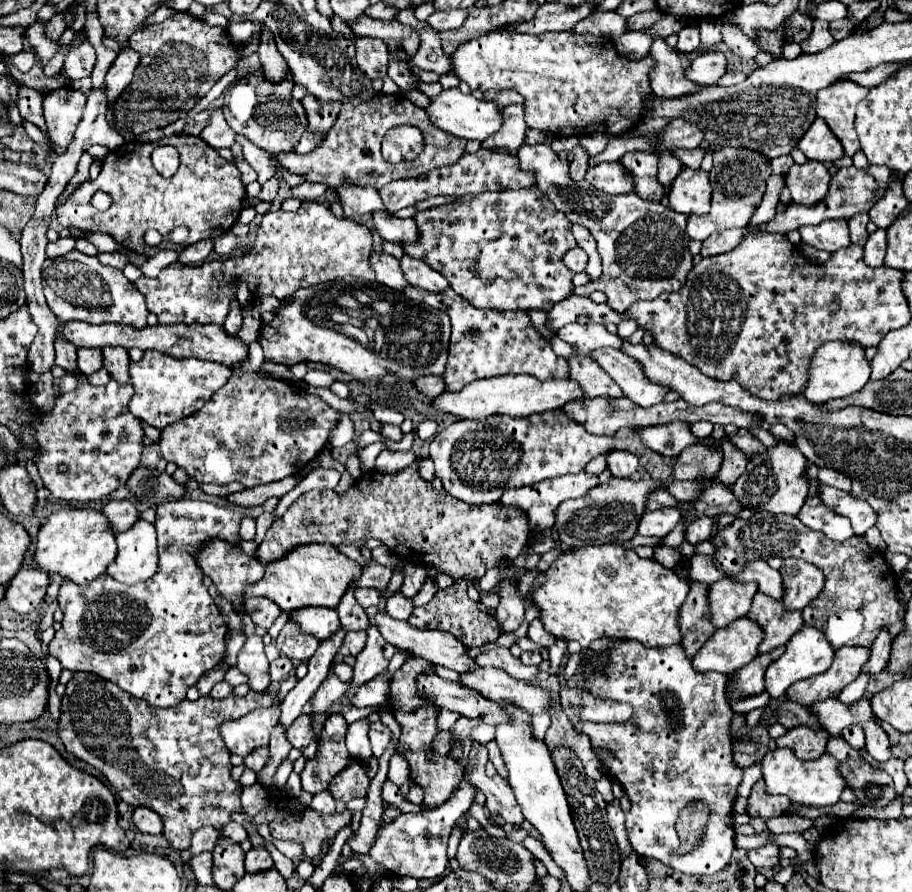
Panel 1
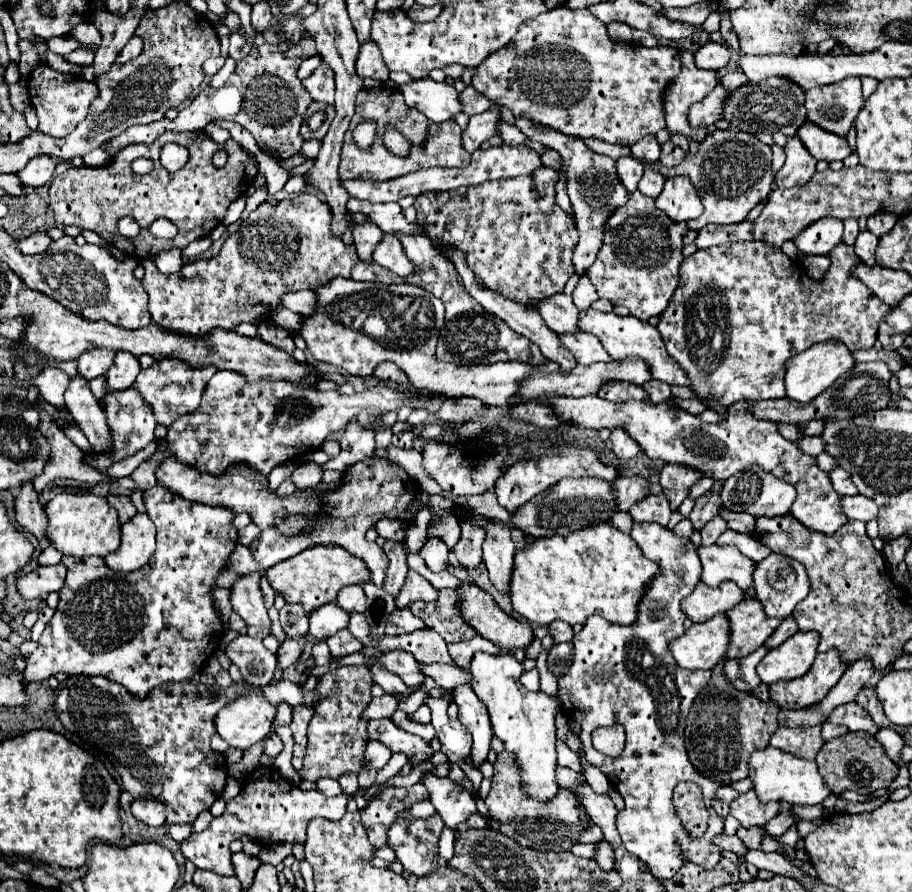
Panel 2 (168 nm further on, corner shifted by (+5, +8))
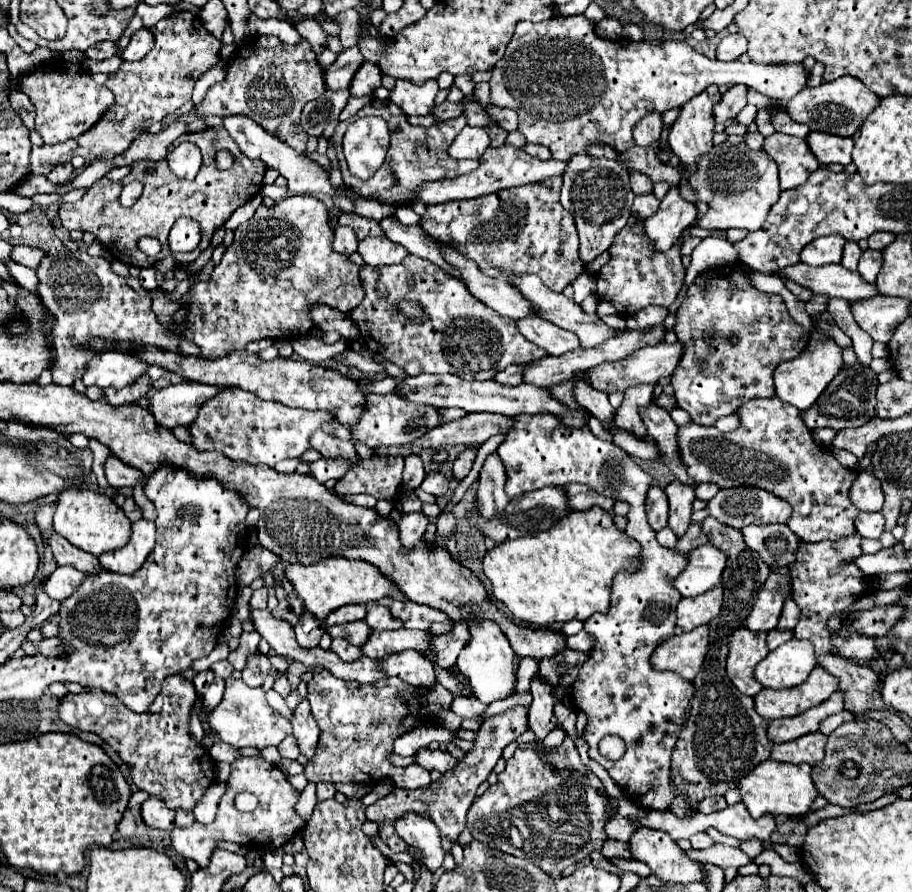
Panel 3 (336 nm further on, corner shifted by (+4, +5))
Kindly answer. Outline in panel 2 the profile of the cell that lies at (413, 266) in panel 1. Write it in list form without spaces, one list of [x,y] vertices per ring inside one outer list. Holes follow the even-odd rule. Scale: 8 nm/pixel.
[[[384,235],[374,251],[374,261],[400,277],[408,277],[412,271],[416,271],[416,267],[412,267],[412,261],[404,255],[404,247],[396,235]]]

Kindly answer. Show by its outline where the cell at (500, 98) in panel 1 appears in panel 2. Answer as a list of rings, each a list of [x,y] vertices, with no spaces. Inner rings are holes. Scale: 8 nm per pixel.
[[[472,85],[466,87],[460,93],[460,99],[464,103],[464,113],[466,115],[476,115],[476,113],[482,113],[482,111],[488,111],[494,105],[486,95],[480,95]]]

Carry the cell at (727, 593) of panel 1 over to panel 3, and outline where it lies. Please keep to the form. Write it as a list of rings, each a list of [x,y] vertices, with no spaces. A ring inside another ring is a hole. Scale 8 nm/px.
[[[721,584],[713,586],[713,590],[707,590],[705,594],[681,598],[675,610],[677,626],[683,628],[683,632],[689,632],[697,626],[709,624],[721,612],[721,598],[723,598]]]

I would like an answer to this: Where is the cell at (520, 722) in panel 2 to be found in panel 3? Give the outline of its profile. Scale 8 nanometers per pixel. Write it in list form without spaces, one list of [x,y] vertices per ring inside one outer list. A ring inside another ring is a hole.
[[[469,606],[461,608],[461,618],[469,624],[471,642],[467,642],[467,646],[461,650],[461,654],[457,658],[459,672],[469,678],[475,696],[485,704],[491,704],[495,700],[503,700],[503,698],[511,696],[513,690],[517,688],[519,658],[517,658],[517,654],[513,654],[509,640],[505,638],[505,634],[493,620],[477,622],[475,612]]]

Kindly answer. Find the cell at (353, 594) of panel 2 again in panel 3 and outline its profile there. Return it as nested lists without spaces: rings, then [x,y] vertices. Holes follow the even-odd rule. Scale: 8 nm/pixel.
[[[349,604],[349,606],[341,606],[339,610],[333,610],[333,614],[329,614],[329,618],[325,618],[325,624],[337,626],[337,624],[347,624],[347,622],[357,622],[363,618],[365,618],[365,606]]]

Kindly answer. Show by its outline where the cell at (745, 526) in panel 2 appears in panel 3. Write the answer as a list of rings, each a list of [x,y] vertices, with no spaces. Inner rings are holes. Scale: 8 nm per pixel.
[[[771,524],[771,526],[745,526],[743,530],[745,544],[759,552],[759,556],[771,566],[789,566],[795,562],[795,552],[799,546],[799,538],[789,530],[787,524]]]

